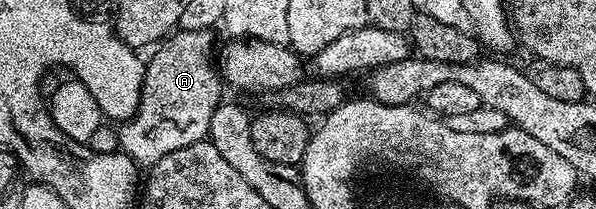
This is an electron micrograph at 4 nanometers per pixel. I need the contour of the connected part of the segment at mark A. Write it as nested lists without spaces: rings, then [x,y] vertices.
[[[210,29],[205,31],[175,30],[173,34],[162,40],[155,50],[159,51],[148,59],[138,111],[117,128],[118,146],[122,154],[127,155],[135,163],[153,165],[156,161],[160,161],[160,157],[168,157],[168,153],[176,153],[176,149],[184,149],[184,145],[192,145],[209,136],[212,115],[216,113],[218,104],[224,99],[222,95],[224,80],[216,70],[214,60],[216,55],[214,34],[215,32]]]

